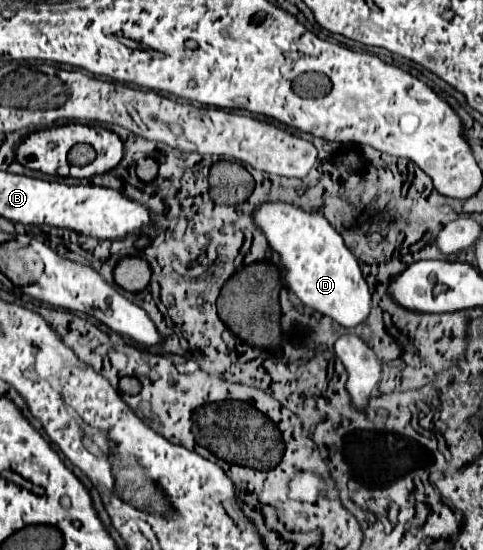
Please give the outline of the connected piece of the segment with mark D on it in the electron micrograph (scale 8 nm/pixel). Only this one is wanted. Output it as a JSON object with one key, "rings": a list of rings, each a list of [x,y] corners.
{"rings":[[[276,201],[260,205],[258,211],[252,213],[252,219],[268,237],[270,247],[280,253],[286,283],[304,305],[334,319],[342,327],[356,327],[368,317],[370,291],[358,261],[322,215],[312,215]]]}

